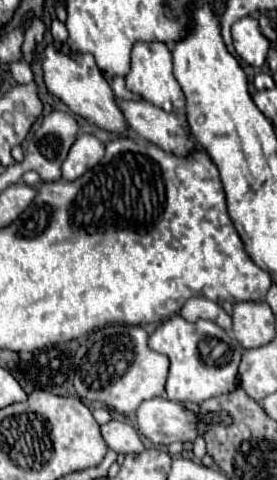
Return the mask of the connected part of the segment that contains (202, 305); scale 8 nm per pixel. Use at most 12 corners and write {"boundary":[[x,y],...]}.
{"boundary":[[188,299],[180,311],[186,321],[210,319],[230,333],[232,317],[214,301]]}

